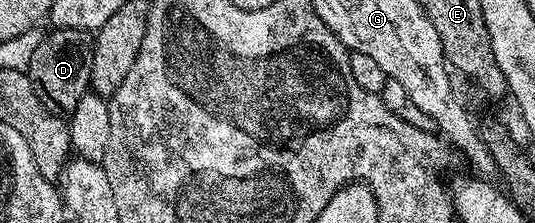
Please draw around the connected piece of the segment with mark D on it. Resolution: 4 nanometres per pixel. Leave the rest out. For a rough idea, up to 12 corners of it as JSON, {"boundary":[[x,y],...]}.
{"boundary":[[55,27],[28,74],[49,111],[69,117],[90,91],[91,32]]}

